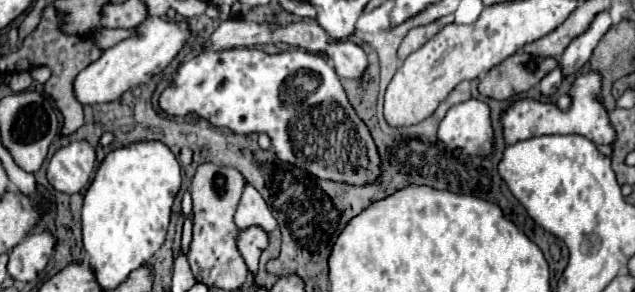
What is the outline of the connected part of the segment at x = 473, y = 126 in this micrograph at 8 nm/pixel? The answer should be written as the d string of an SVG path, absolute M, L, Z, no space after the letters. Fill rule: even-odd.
M472 98L472 100L466 100L466 102L452 106L446 112L444 120L440 122L438 138L450 150L460 150L462 154L470 154L470 156L490 156L494 152L494 128L492 128L488 104Z

